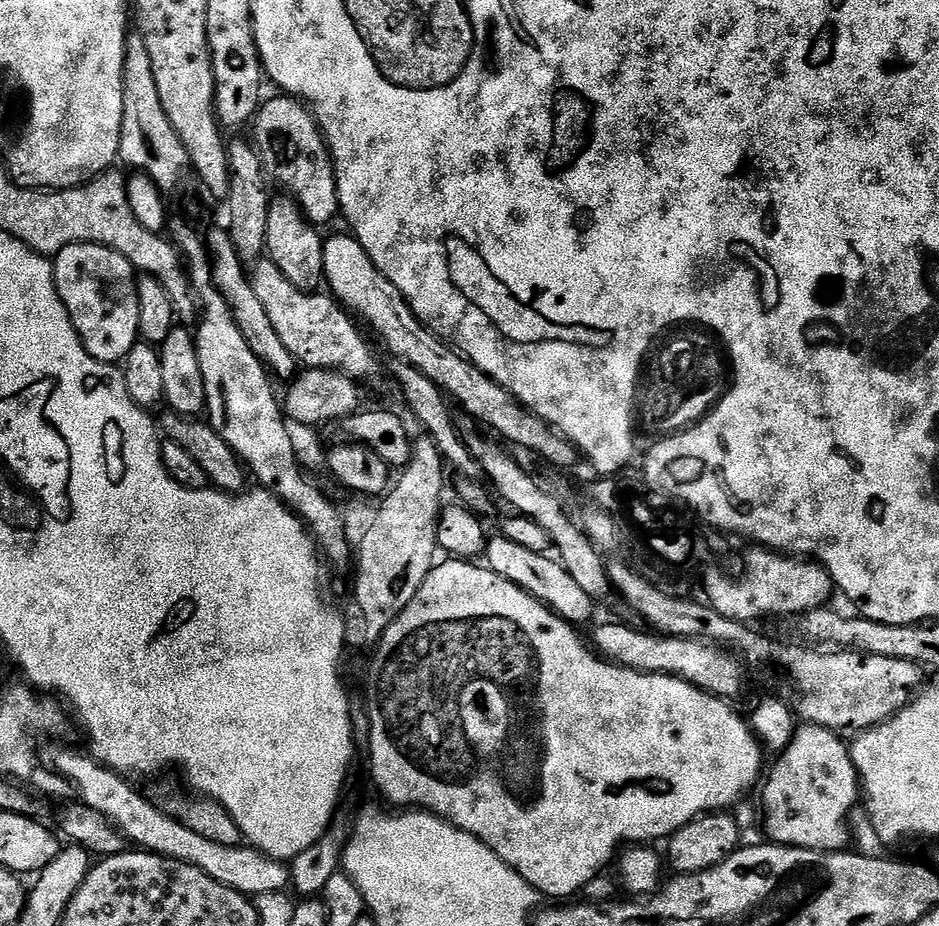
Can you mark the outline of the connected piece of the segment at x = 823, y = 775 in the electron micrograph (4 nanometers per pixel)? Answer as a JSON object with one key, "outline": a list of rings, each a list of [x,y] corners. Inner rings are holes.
{"outline":[[[801,723],[792,736],[792,741],[785,746],[784,751],[775,757],[776,765],[772,768],[772,773],[763,781],[764,784],[764,832],[769,841],[773,844],[779,844],[785,848],[805,848],[815,852],[843,852],[849,846],[848,844],[848,815],[852,812],[852,807],[858,804],[862,796],[860,786],[860,776],[856,773],[856,767],[852,761],[852,754],[847,743],[843,744],[841,737],[817,724]]]}

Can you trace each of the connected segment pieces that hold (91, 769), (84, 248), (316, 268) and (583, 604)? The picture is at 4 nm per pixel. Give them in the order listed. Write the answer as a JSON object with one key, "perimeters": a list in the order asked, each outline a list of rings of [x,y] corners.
{"perimeters":[[[[48,748],[45,752],[43,749],[42,760],[51,771],[56,772],[59,776],[66,777],[70,781],[79,803],[90,806],[90,810],[98,810],[98,814],[105,816],[121,832],[129,845],[146,852],[153,852],[155,856],[165,856],[171,860],[186,862],[190,866],[198,866],[198,870],[202,870],[202,874],[210,874],[210,878],[222,882],[222,886],[230,886],[249,898],[282,892],[289,887],[290,868],[285,861],[270,858],[265,852],[260,852],[257,848],[251,846],[241,846],[239,848],[218,846],[218,842],[209,842],[207,838],[202,838],[202,834],[194,834],[194,830],[190,830],[175,816],[168,815],[161,805],[153,802],[149,797],[148,801],[138,789],[131,788],[127,784],[129,781],[121,773],[113,772],[111,768],[101,764],[99,760],[91,755],[85,754],[83,756],[82,753],[75,752],[72,748]]],[[[71,244],[56,253],[56,289],[86,350],[103,364],[119,365],[140,340],[137,271],[122,254],[101,244]]],[[[280,194],[271,201],[269,213],[267,215],[267,229],[264,251],[267,259],[274,262],[274,266],[278,266],[278,270],[282,270],[282,274],[286,274],[286,278],[290,278],[291,284],[298,286],[298,290],[303,292],[316,292],[317,289],[325,283],[324,279],[324,242],[325,237],[319,236],[317,225],[311,224],[304,217],[304,212],[300,208],[300,203],[287,194]]],[[[503,534],[493,535],[484,548],[483,559],[486,566],[494,574],[506,578],[506,582],[514,582],[526,594],[530,594],[538,602],[542,602],[554,614],[558,614],[571,624],[583,626],[592,616],[594,602],[574,578],[565,570],[559,559],[543,552],[526,550],[526,546],[518,546],[518,542],[510,542]]]]}

